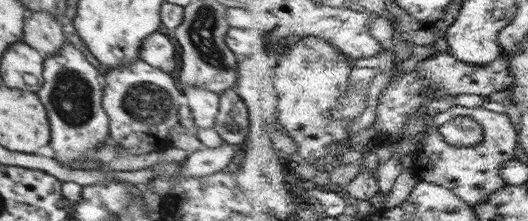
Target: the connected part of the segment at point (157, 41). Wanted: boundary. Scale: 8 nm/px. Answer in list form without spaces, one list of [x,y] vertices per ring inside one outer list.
[[[161,30],[144,40],[139,57],[149,65],[170,74],[175,69],[174,55],[173,43],[166,37],[164,30]]]

